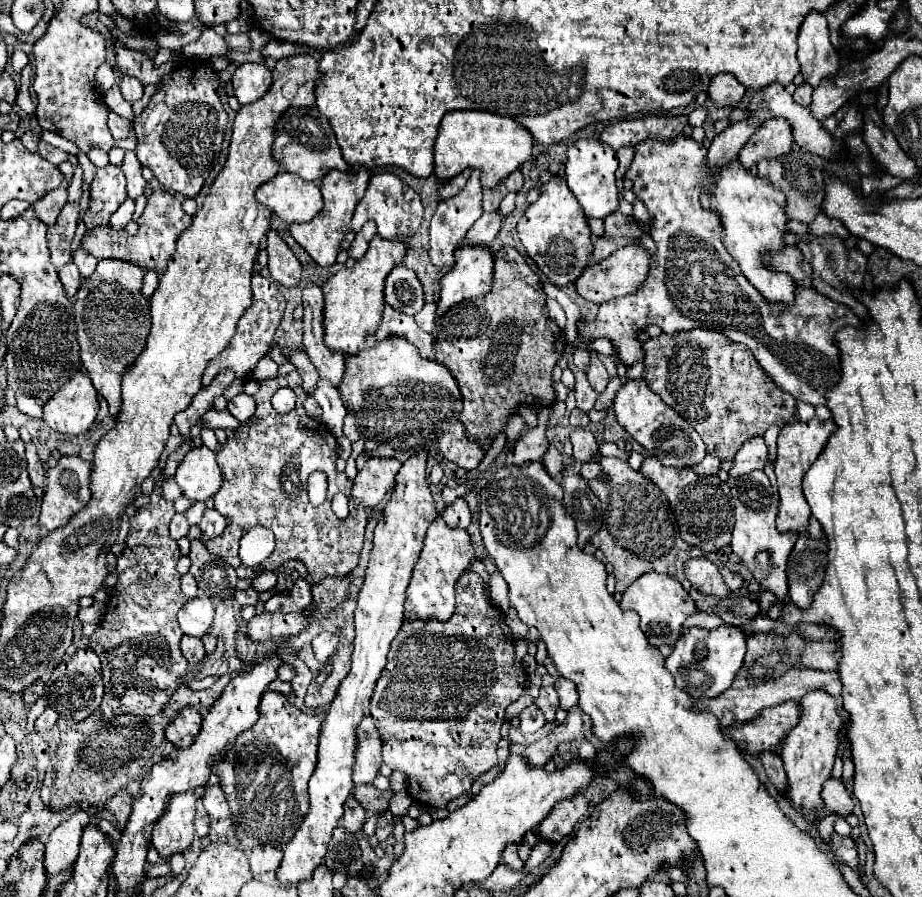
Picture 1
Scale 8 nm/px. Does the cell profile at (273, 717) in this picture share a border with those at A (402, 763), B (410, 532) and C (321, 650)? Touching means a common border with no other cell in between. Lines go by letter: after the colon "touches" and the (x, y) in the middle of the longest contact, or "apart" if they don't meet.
A: apart
B: touches (307, 784)
C: apart

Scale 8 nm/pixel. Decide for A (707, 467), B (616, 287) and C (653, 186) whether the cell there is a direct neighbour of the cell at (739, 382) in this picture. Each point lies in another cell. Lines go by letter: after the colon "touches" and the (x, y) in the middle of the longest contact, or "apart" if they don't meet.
A: touches (715, 456)
B: apart
C: touches (746, 347)

